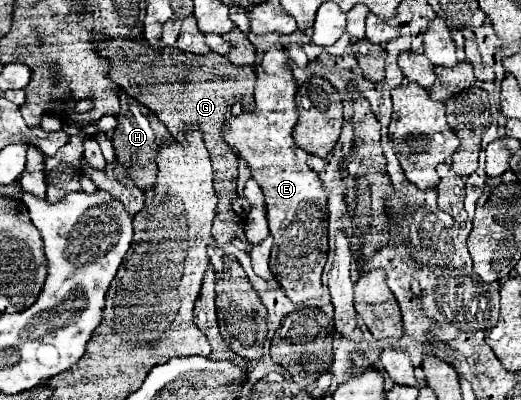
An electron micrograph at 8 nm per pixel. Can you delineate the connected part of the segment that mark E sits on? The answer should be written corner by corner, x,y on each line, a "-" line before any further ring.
270,48
256,68
256,76
256,110
230,116
230,126
222,128
222,136
250,164
252,174
266,196
268,224
270,234
274,236
270,270
286,296
294,304
300,304
322,296
320,274
328,254
326,192
318,174
306,164
308,154
298,148
292,138
298,120
294,102
298,86
286,54
278,48

